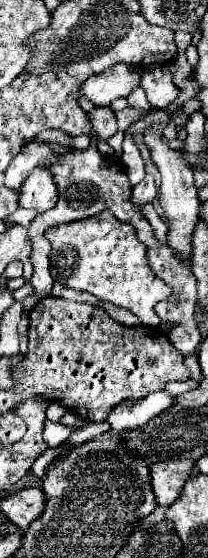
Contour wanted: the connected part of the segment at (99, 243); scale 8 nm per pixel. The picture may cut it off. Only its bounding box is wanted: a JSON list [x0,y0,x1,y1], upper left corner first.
[45,210,171,328]

